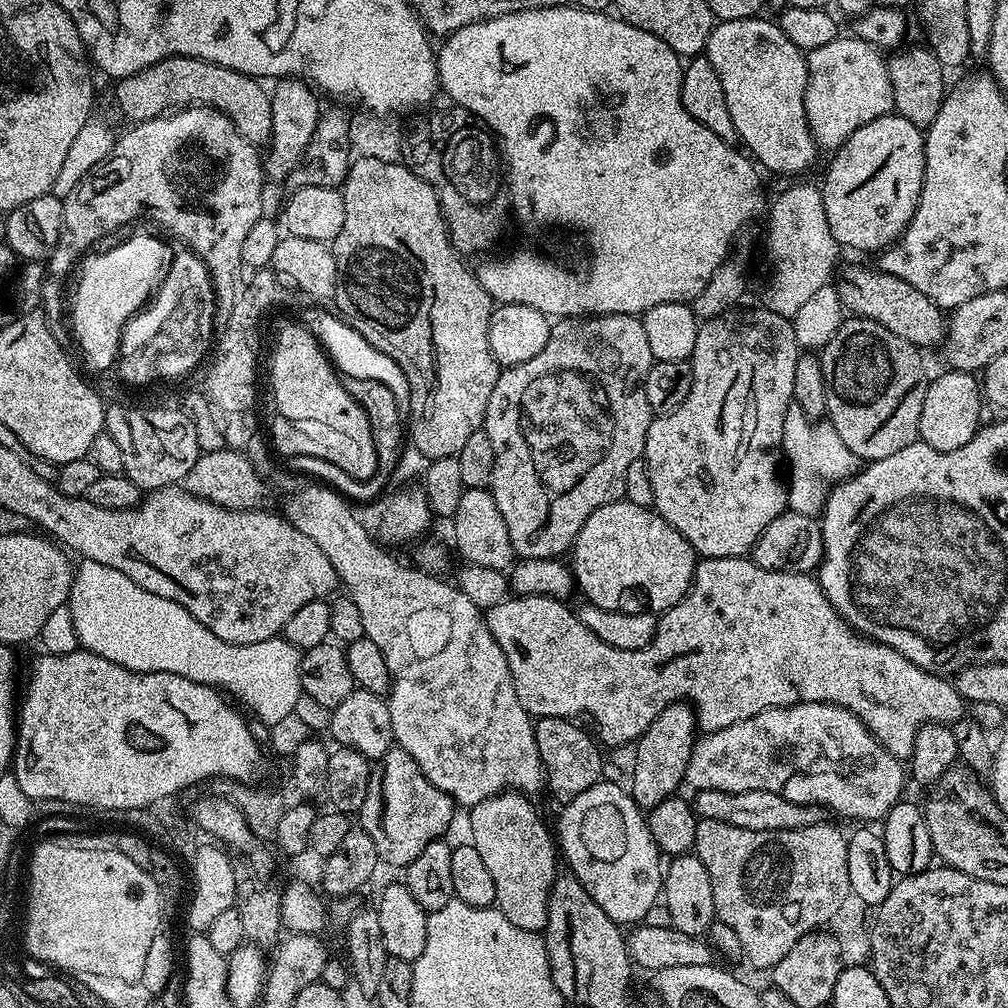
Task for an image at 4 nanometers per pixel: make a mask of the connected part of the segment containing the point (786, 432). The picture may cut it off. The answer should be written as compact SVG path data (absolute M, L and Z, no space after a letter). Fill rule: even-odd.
M796 403L786 410L780 446L787 467L788 464L792 467L792 481L789 479L786 484L788 508L798 514L819 517L830 489L848 479L858 468L858 457L846 442L842 442L842 438L838 438L838 430L834 430L832 423L812 421Z

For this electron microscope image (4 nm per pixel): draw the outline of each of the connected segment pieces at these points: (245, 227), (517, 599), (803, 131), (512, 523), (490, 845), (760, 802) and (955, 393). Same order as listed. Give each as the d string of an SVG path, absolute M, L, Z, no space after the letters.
M185 106L165 115L156 116L152 120L142 120L133 123L129 128L132 129L130 129L121 140L119 137L119 139L113 143L107 158L105 158L97 168L93 168L91 172L87 172L82 178L82 182L78 182L78 186L74 190L70 190L70 194L63 199L62 231L60 232L58 242L54 246L54 250L48 255L46 275L44 278L42 311L48 321L50 330L58 338L63 337L63 332L66 332L66 300L64 304L64 300L60 295L64 292L64 279L67 278L68 271L70 271L72 267L73 271L73 269L81 263L85 253L93 246L96 246L91 246L91 244L98 243L103 236L110 235L115 228L120 228L123 224L130 223L131 220L142 219L144 215L148 215L152 220L157 220L157 222L169 232L169 234L167 233L169 237L177 236L177 238L184 243L182 244L183 247L190 250L206 265L212 278L213 294L215 296L215 327L222 330L226 326L226 322L230 322L230 310L234 310L234 302L238 295L238 283L236 284L236 279L239 278L240 272L242 273L242 241L245 240L246 233L250 231L250 226L254 226L254 222L258 222L262 218L263 212L260 211L264 208L264 184L266 185L266 177L264 175L261 153L258 151L257 145L250 143L250 141L242 138L238 134L238 130L230 122L228 116L225 116L223 112L217 112L215 108Z
M713 556L701 559L696 566L696 572L692 576L692 587L688 589L688 595L683 596L680 601L673 606L673 608L668 609L667 612L663 613L659 617L657 622L657 632L656 636L650 642L648 646L642 647L642 649L636 650L622 650L616 649L614 646L607 645L606 642L600 641L599 637L592 633L590 629L582 624L577 613L571 608L568 609L563 599L557 598L555 596L521 596L519 594L513 595L511 598L507 598L498 602L493 608L487 609L484 612L484 621L486 626L490 630L490 634L494 636L494 642L498 642L498 646L502 646L502 654L506 654L506 662L510 666L510 674L512 675L512 681L514 682L514 690L518 694L518 702L522 707L528 711L529 716L533 718L539 718L541 716L566 716L569 718L581 718L580 716L585 716L586 719L592 720L591 727L594 729L594 736L601 745L607 746L609 744L612 748L620 748L623 744L631 745L640 739L643 732L650 726L656 718L668 706L676 701L687 701L691 705L693 711L696 714L696 723L698 725L699 731L701 733L707 734L710 732L717 732L718 730L726 730L726 726L734 726L734 722L742 722L746 718L754 718L754 714L762 714L766 710L771 708L788 708L792 704L834 704L837 708L846 708L849 712L854 713L861 722L870 730L870 734L874 734L874 738L887 750L894 759L901 762L911 761L912 751L914 750L914 738L918 734L918 730L923 724L947 724L949 726L953 725L957 720L961 719L965 715L964 708L966 708L966 701L960 696L958 690L956 689L955 683L951 679L945 678L943 675L927 672L922 670L918 666L914 666L914 662L910 662L910 658L906 658L902 654L898 654L898 650L894 650L890 646L878 643L877 640L871 639L867 636L860 635L859 632L852 631L848 627L846 621L844 621L843 616L839 616L834 610L834 606L826 598L826 594L820 588L820 581L815 575L805 574L803 572L775 572L774 570L762 570L762 566L758 566L750 558L741 558L739 556L727 556L726 558L714 558Z
M753 18L751 20L721 20L713 23L712 32L708 36L706 55L710 66L714 66L714 70L718 70L718 82L722 82L722 94L726 94L726 106L730 110L730 119L734 121L734 130L736 131L739 143L747 149L751 159L755 161L761 169L769 168L770 171L777 172L780 176L792 176L788 178L796 178L799 177L796 176L799 172L806 171L807 168L815 162L816 155L818 155L816 139L812 137L812 132L808 129L806 106L804 105L806 86L808 85L808 62L805 53L801 52L798 46L794 46L794 42L790 42L790 38L786 38L786 34L782 34L779 23L772 21L771 24L768 20L760 19L761 18Z
M622 314L569 316L557 319L552 324L550 338L546 342L546 346L542 346L542 354L534 354L534 358L530 358L530 362L514 364L501 371L498 382L494 386L494 394L490 394L490 402L486 406L482 430L490 438L490 446L494 446L494 474L490 491L498 510L502 510L506 530L510 530L512 551L517 557L525 560L551 560L563 557L576 543L576 535L582 530L586 518L590 518L590 514L594 514L594 510L612 504L624 496L626 470L630 470L630 462L643 457L646 434L654 419L654 413L646 402L646 394L642 387L646 374L652 368L653 363L650 345L646 339L646 330L642 330L640 316L623 316Z
M505 790L497 796L486 798L475 804L467 813L468 828L472 831L470 843L478 850L482 863L490 869L490 875L494 877L495 907L499 908L502 914L506 914L506 918L510 918L510 922L514 922L514 926L519 926L521 930L543 933L550 890L558 875L558 846L553 833L552 836L548 833L548 828L540 821L535 806L528 800L531 799L519 790Z
M722 790L697 791L694 811L702 820L726 822L742 830L759 832L781 832L798 830L821 823L822 809L818 804L799 804L782 798L782 794L770 794L766 790L746 790L745 792L723 792Z
M944 370L940 377L933 379L926 390L926 402L922 402L919 439L934 450L949 452L966 446L970 438L980 431L980 404L982 405L982 384L973 373Z

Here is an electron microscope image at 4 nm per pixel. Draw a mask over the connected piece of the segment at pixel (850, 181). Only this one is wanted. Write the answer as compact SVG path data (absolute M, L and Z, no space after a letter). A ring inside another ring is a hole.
M889 114L854 130L833 156L822 183L830 234L845 249L879 254L900 239L914 218L924 181L924 132Z

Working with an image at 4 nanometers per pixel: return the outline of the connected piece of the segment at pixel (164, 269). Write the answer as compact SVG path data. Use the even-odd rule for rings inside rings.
M140 232L137 236L126 237L121 244L105 252L93 251L83 257L78 268L80 281L76 284L76 301L70 304L70 332L76 335L94 371L104 372L112 363L112 367L117 363L125 326L153 299L154 293L166 278L174 249L167 244L167 239L164 240L148 232Z

